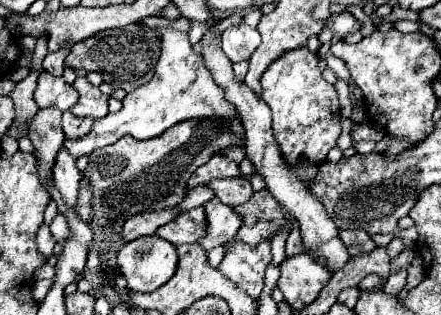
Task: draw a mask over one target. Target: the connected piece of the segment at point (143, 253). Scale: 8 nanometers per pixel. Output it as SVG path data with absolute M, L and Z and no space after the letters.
M157 235L139 237L121 247L121 251L117 253L117 265L131 291L155 291L175 275L175 245Z

